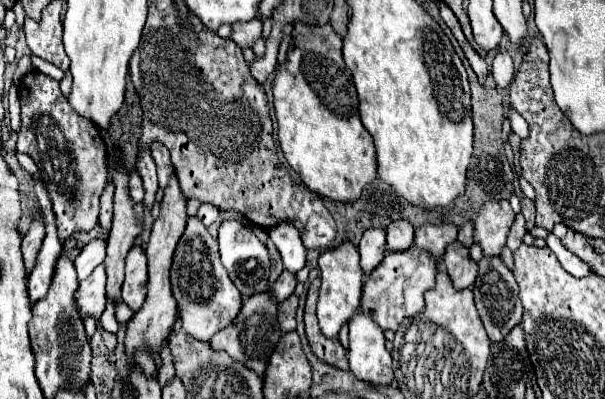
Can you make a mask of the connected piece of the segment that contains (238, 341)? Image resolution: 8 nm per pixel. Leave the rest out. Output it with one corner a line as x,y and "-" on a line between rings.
261,292
243,300
241,314
237,314
237,322
233,322
233,326
227,326
225,330
219,330
211,338
211,346
215,350
225,350
231,358
241,360
245,366
253,368
259,376
263,376
265,366
269,362
269,354
273,352
281,334
283,332
277,322
277,302
273,300
271,292

